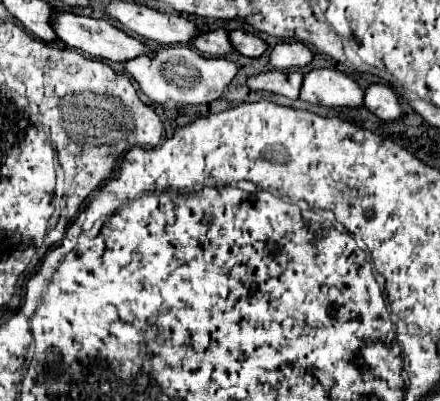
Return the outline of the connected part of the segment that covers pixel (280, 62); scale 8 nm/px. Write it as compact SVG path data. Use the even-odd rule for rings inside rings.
M283 42L277 44L271 50L269 62L277 70L289 70L289 68L303 68L309 66L313 60L313 52L301 44L301 42Z

